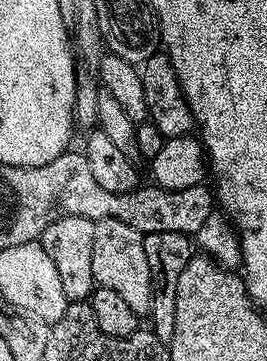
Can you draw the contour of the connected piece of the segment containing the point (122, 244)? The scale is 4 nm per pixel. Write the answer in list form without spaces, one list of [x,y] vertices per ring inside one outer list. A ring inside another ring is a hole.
[[[100,219],[93,233],[93,277],[96,284],[121,296],[133,313],[143,317],[151,309],[151,278],[149,261],[145,257],[144,235],[125,225],[125,221]]]

